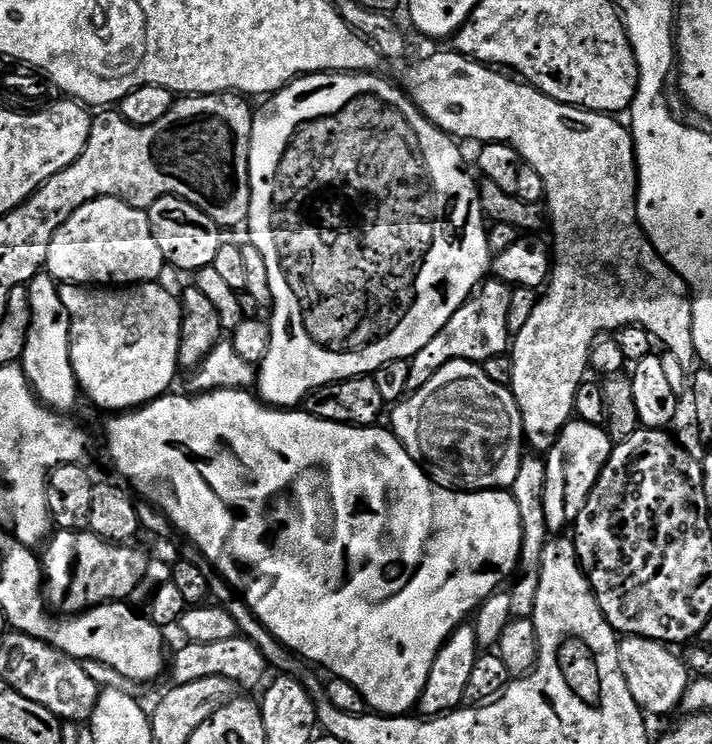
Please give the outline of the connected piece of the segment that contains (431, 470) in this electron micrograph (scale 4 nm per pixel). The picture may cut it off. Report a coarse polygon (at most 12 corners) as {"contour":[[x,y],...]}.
{"contour":[[451,360],[391,409],[425,472],[511,490],[526,455],[511,387]]}

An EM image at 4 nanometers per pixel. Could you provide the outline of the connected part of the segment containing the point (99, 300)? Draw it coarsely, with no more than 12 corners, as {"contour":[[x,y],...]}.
{"contour":[[60,284],[79,391],[109,413],[177,379],[162,285]]}

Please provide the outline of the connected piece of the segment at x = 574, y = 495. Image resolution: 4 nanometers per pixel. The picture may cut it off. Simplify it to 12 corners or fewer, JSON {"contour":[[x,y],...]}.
{"contour":[[573,418],[544,461],[549,533],[575,525],[613,447]]}

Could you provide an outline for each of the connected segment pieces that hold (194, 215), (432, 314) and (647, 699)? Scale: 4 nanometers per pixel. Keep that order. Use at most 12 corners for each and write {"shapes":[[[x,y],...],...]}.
{"shapes":[[[177,196],[146,210],[165,261],[211,268],[222,229]],[[316,72],[252,118],[258,396],[411,361],[489,275],[461,145]],[[620,640],[620,665],[649,717],[677,707],[685,661],[658,640]]]}

